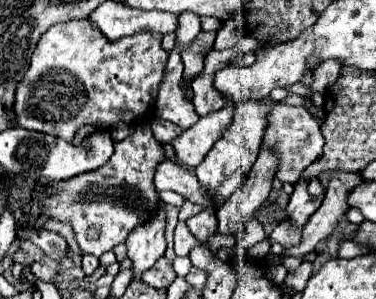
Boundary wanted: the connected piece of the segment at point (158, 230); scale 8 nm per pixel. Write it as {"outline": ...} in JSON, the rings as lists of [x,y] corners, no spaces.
{"outline":[[[160,207],[158,215],[134,229],[128,239],[126,239],[126,255],[132,261],[132,281],[140,281],[142,273],[146,273],[158,257],[164,255],[166,251],[166,241],[164,241],[164,209]]]}

